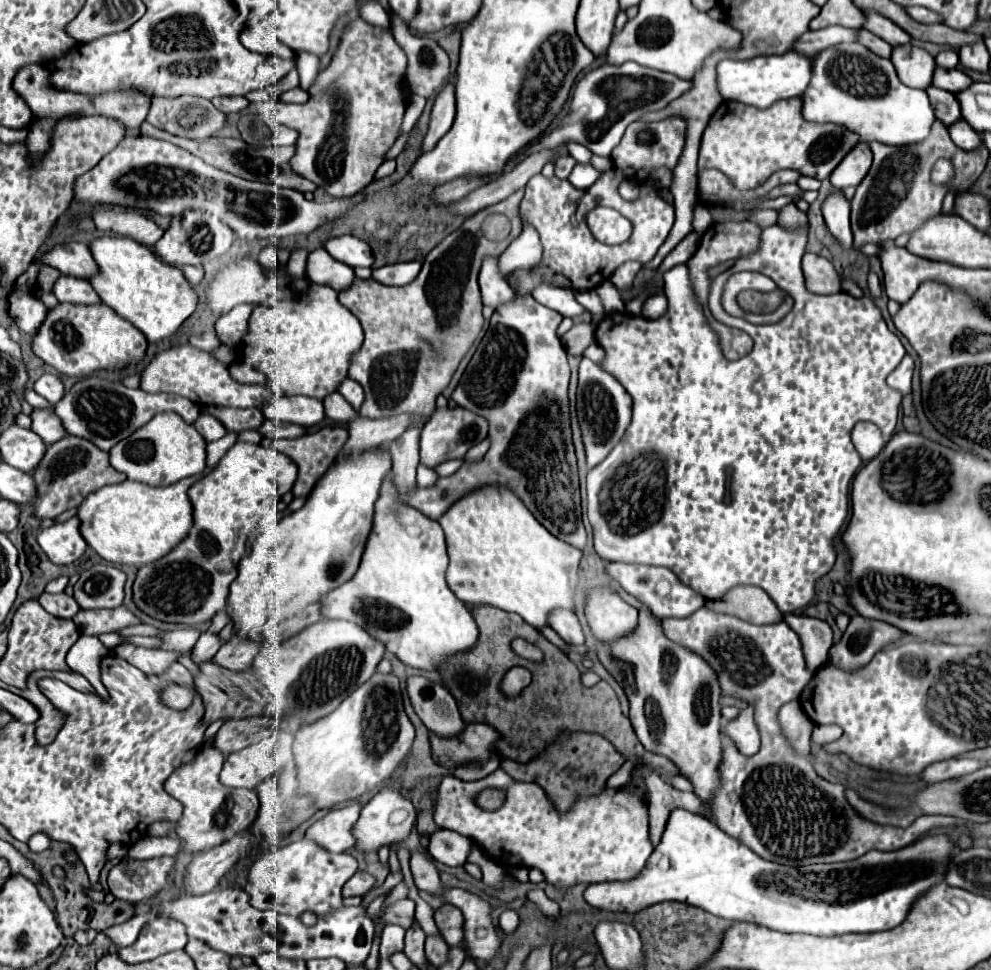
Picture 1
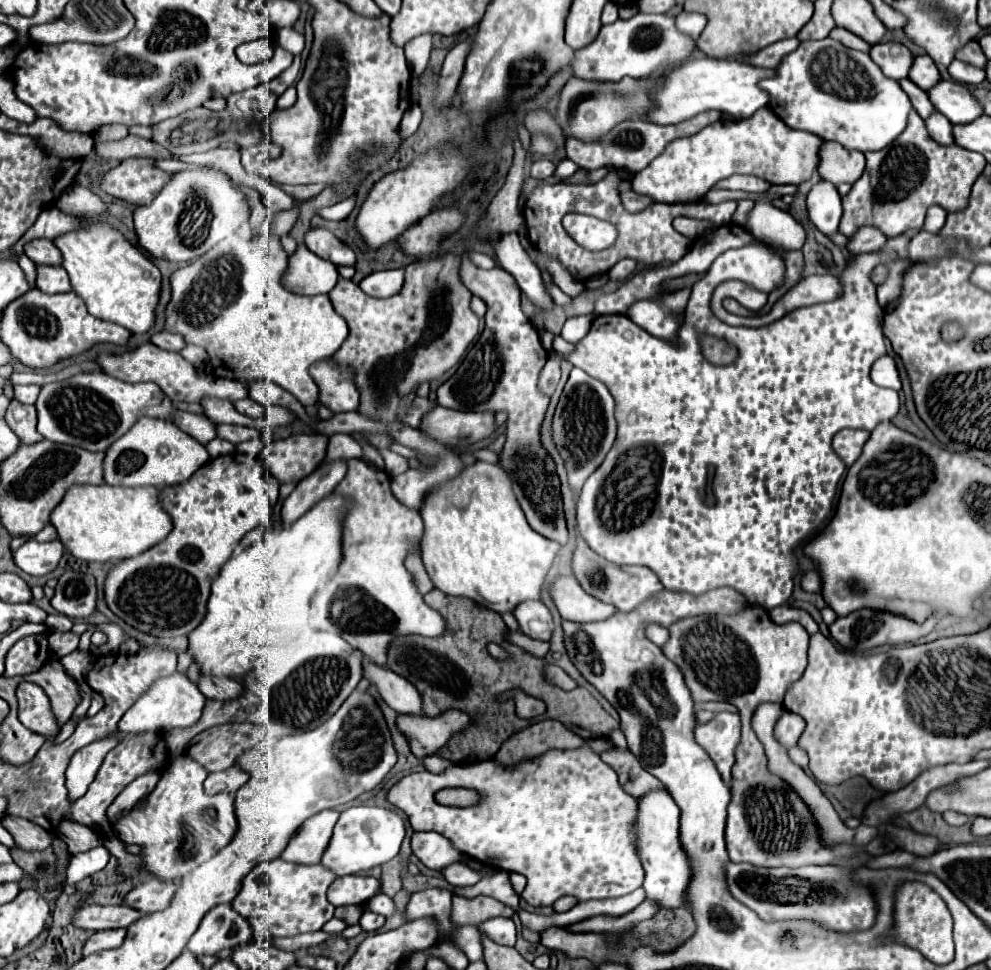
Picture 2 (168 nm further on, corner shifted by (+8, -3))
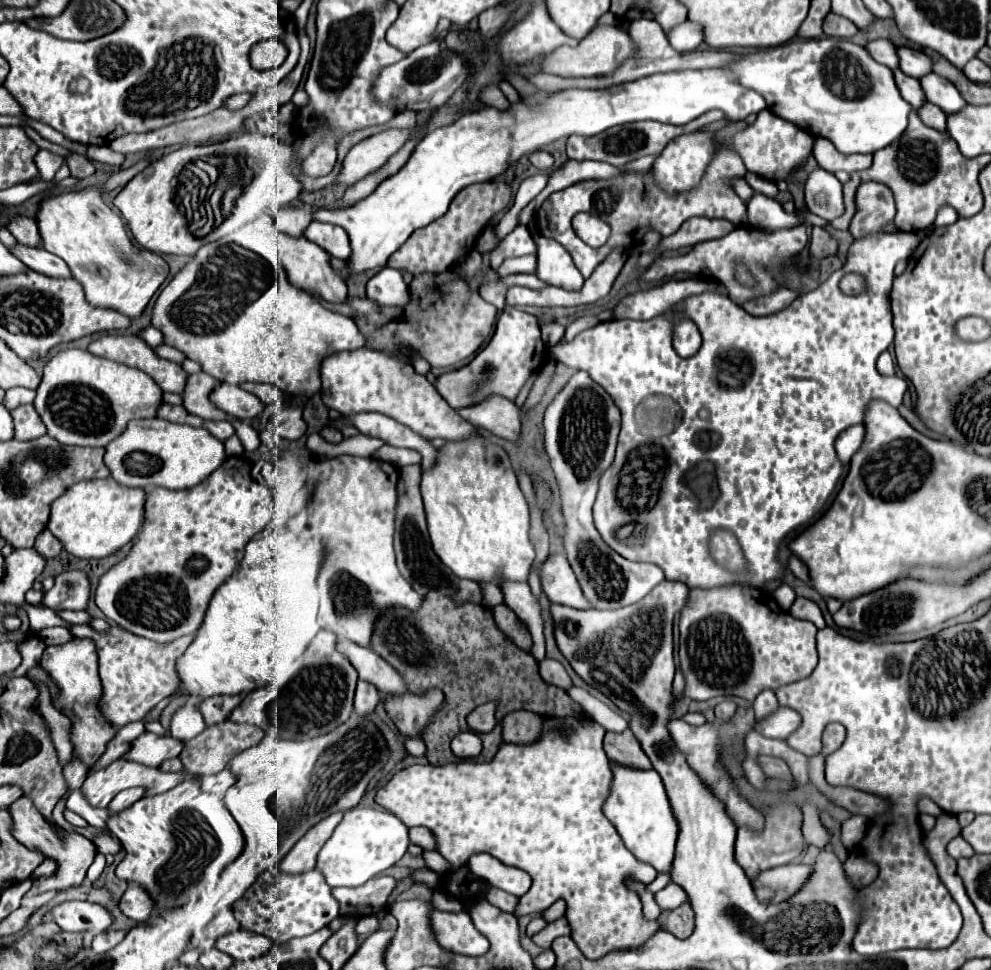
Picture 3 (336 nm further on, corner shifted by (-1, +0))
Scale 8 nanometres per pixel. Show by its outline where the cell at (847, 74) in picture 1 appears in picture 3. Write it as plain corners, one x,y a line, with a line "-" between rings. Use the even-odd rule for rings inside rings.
794,38
766,52
752,52
728,66
742,86
764,94
776,116
834,142
844,154
874,154
908,126
912,106
902,98
888,66
872,60
864,46
838,38

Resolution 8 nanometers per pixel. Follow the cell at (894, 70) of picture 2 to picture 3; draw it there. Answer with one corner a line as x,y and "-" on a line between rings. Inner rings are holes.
874,40
874,42
868,42
866,50
872,54
872,58
884,66
888,66
890,70
896,70
898,64
900,64
900,58
898,58
898,48
894,42
890,40

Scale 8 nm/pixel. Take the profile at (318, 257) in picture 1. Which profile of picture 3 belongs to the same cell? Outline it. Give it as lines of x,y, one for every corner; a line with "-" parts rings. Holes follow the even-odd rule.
286,234
280,236
280,260
288,272
288,280
292,286
302,288
306,292
314,292
320,298
324,298
326,302
344,302
348,296
346,290
346,282
344,278
340,278
340,274
336,274
336,270
330,264
330,256
314,242
306,240
306,238
290,238

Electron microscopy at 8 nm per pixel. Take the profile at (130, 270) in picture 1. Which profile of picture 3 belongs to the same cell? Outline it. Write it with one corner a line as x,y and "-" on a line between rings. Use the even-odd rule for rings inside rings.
96,188
44,200
36,222
42,234
42,246
66,260
72,276
84,286
86,300
96,308
110,308
132,320
140,318
168,276
168,262
132,240
124,220
104,204
102,192

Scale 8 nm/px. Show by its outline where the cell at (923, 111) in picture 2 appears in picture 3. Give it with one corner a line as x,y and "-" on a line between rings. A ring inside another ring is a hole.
894,70
894,74
896,74
896,84
900,86
902,98
906,102
910,102
914,110
920,110
920,106
924,106
924,102
926,102
926,96
924,96
920,82
916,78
906,76
902,70

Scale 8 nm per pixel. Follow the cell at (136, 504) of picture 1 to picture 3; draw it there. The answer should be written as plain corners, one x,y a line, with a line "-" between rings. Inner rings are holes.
114,478
82,480
52,504
48,530
78,558
106,558
136,538
144,524
144,502
142,488
124,488

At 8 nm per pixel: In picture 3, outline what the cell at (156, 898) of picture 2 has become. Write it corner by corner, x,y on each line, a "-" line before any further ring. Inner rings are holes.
130,884
128,890
124,892
122,900
120,900
120,910
128,918
132,918
136,922
148,920
148,916
154,910
154,906
156,904
154,904
152,896
148,894
148,890
142,888
142,886
138,886
138,884

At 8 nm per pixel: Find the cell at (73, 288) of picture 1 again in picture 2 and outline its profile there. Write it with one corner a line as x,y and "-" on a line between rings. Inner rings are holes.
37,265
37,277
35,287
43,293
67,293
71,291
71,283
67,277
67,271
63,267
51,267
51,265

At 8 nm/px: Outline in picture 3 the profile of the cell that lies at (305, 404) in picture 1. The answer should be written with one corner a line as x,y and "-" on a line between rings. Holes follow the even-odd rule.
222,382
214,390
212,402
236,418
256,418
262,410
260,398
244,392
240,386
232,386
226,382

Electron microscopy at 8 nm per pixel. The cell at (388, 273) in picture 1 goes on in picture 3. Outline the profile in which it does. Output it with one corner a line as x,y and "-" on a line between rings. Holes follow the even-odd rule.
388,266
368,280
366,294
386,306
400,306
408,302
408,286
402,278
402,272

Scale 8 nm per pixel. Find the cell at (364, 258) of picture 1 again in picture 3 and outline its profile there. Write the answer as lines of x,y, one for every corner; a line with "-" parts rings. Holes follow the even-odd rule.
310,222
310,226
304,230
304,238
312,240
314,244
322,246
330,256
348,260
352,254
350,240
344,228
336,224
324,224
324,222

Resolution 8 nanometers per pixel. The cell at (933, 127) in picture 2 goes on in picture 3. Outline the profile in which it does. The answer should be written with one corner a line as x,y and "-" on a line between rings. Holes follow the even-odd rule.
926,102
926,104
920,108
918,116
922,118
922,122
924,122
926,126
930,126
930,128
934,128
934,130
938,130
938,132
946,132
946,114
944,114
938,106

